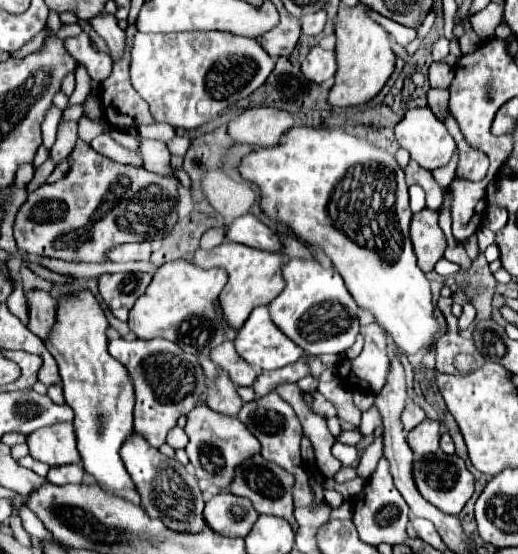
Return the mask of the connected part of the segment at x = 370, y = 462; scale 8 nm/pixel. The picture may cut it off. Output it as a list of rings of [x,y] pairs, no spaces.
[[[376,429],[374,432],[375,440],[366,448],[366,452],[362,454],[362,458],[360,458],[360,464],[358,464],[358,476],[362,476],[362,478],[368,478],[374,470],[376,470],[376,464],[378,464],[378,460],[382,458],[382,429]]]

